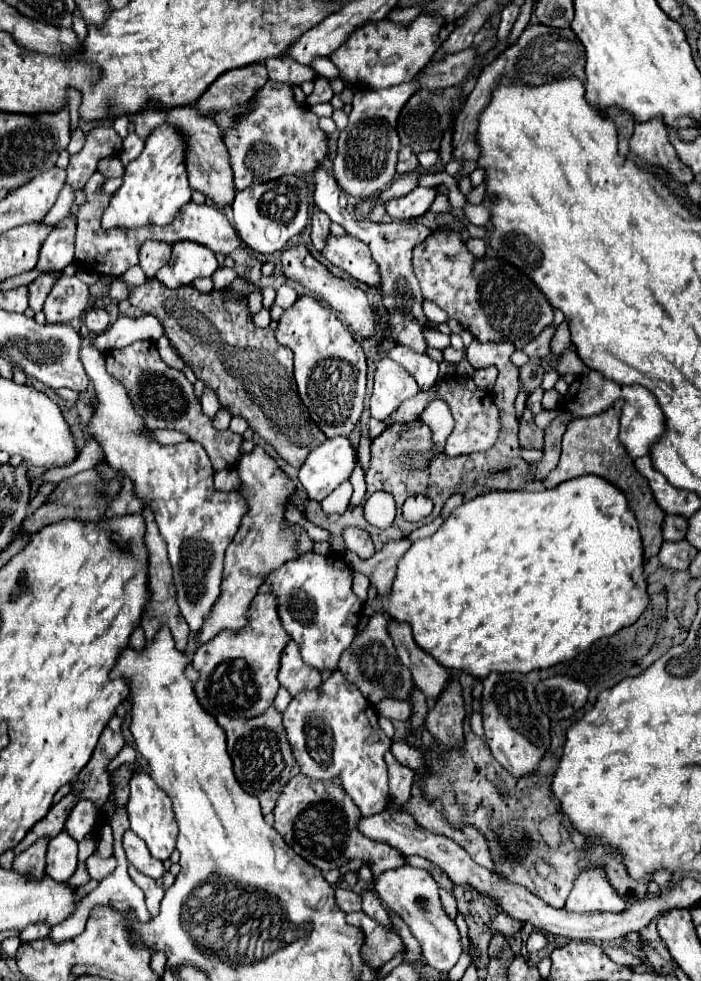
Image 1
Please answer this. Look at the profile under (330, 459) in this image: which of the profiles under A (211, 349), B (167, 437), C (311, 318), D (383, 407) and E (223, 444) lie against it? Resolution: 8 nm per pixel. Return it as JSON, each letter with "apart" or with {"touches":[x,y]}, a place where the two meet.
{"A":{"touches":[310,451]},"B":"apart","C":{"touches":[337,436]},"D":"apart","E":"apart"}

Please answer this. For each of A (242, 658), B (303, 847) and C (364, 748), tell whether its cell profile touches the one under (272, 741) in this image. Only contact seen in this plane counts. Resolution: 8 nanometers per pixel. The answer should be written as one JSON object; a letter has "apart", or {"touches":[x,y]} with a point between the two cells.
{"A":{"touches":[245,716]},"B":{"touches":[281,791]},"C":{"touches":[288,742]}}

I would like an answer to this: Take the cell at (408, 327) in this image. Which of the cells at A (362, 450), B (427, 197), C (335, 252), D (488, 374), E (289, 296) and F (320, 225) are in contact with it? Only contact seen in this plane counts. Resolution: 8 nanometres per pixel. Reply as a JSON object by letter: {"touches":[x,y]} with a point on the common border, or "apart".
{"A":"apart","B":{"touches":[404,220]},"C":{"touches":[370,254]},"D":"apart","E":"apart","F":{"touches":[323,211]}}

